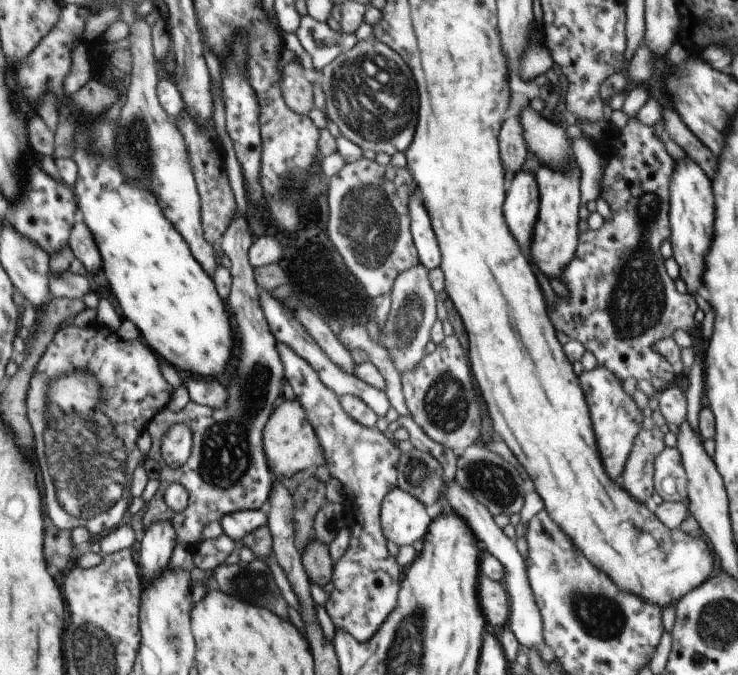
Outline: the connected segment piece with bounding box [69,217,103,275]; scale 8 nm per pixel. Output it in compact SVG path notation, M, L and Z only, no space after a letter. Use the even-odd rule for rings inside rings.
M81 217L76 220L72 227L69 246L74 256L82 262L85 272L92 272L94 275L99 270L102 270L103 262L98 245L88 225Z

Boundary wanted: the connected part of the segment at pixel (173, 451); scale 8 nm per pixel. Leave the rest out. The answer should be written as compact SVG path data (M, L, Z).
M176 424L162 440L161 453L168 466L178 468L190 456L193 436L185 424Z

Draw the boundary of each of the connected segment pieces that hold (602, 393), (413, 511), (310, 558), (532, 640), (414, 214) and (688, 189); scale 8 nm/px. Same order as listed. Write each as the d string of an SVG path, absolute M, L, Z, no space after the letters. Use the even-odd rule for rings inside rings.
M597 365L591 371L583 371L579 380L590 408L594 434L598 440L598 450L606 466L606 472L616 484L622 484L622 470L634 446L634 439L642 429L644 415L634 403L632 396L622 389L623 381L606 367Z
M399 487L383 498L380 520L384 536L399 547L423 538L432 522L425 504Z
M314 539L301 553L301 561L310 582L324 587L332 580L333 560L328 551L329 546Z
M455 478L445 484L443 492L446 500L449 502L448 504L450 504L449 507L470 525L476 540L482 542L486 546L485 549L496 558L499 558L504 565L504 582L506 582L506 590L509 596L509 620L506 626L514 633L514 636L523 648L530 649L535 647L539 650L544 645L542 617L528 580L524 560L516 548L515 539L509 539L504 534L504 531L496 525L494 516L488 508L480 501L477 501L470 490L460 486Z
M416 193L409 200L409 215L411 218L411 233L419 254L419 262L429 271L441 266L441 250L433 231L431 220L420 198Z
M692 159L675 161L675 170L669 182L670 206L669 223L671 235L669 241L673 248L674 260L679 264L680 277L687 286L690 295L702 288L702 274L706 268L706 252L714 236L714 196L712 186L706 174Z

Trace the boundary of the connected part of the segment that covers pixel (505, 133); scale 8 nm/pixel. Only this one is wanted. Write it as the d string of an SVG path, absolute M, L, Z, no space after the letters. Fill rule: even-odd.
M511 117L502 124L502 132L498 136L500 140L500 158L508 172L517 173L527 161L529 152L523 137L523 126L519 117Z

